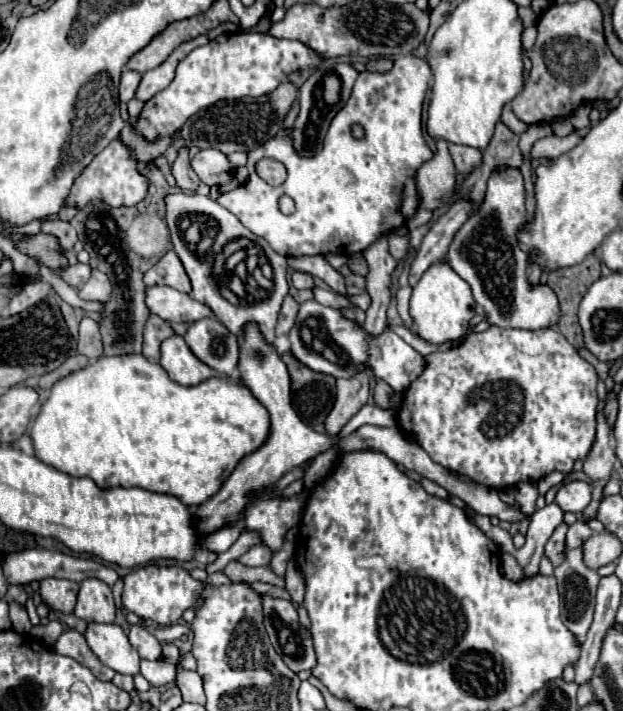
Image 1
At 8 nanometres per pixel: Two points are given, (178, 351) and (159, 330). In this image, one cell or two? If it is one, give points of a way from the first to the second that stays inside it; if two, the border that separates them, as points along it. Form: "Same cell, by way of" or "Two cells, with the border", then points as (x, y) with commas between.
Two cells, with the border (158, 361), (160, 358), (160, 345), (162, 344), (162, 341), (165, 341), (166, 339), (168, 339), (168, 337), (173, 337), (175, 334)

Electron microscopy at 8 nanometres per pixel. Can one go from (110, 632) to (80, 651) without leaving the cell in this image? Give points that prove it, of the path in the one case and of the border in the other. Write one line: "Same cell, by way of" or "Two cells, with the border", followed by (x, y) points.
Two cells, with the border (84, 635), (85, 640), (88, 642), (90, 649), (96, 654), (96, 657), (102, 663), (108, 665), (110, 669), (113, 669), (115, 673)

